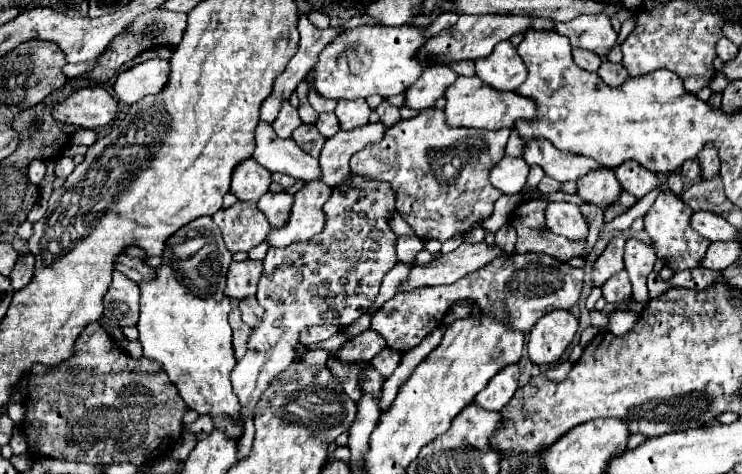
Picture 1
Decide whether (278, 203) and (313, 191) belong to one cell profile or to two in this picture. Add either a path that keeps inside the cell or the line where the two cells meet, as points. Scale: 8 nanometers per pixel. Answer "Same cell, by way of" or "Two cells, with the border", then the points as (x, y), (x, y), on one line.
Two cells, with the border (271, 230), (279, 230), (281, 227), (285, 226), (286, 222), (288, 222), (289, 215), (291, 214), (292, 206), (294, 203), (293, 196)

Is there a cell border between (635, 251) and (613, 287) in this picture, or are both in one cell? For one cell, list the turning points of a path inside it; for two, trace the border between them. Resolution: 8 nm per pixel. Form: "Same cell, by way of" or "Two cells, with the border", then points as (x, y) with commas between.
Two cells, with the border (625, 269), (626, 272), (628, 272), (629, 274), (629, 279), (632, 285), (631, 299)

